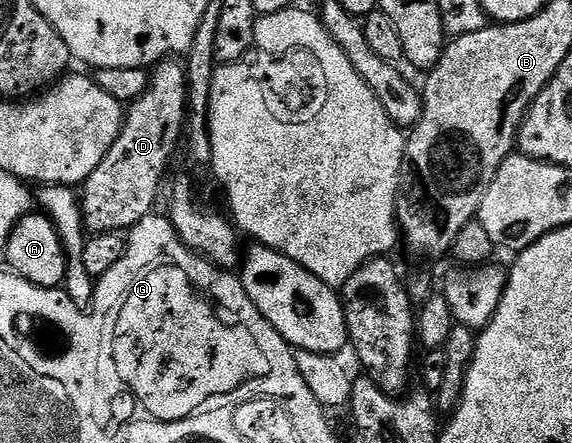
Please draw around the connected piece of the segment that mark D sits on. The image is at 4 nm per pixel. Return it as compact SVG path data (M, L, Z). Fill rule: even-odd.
M167 58L153 65L150 86L140 98L129 101L116 142L92 170L80 192L82 217L87 229L120 232L137 226L155 211L158 191L170 164L170 155L182 140L182 123L188 113L188 68L181 59Z

